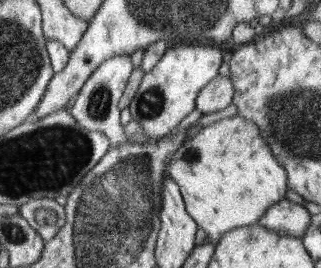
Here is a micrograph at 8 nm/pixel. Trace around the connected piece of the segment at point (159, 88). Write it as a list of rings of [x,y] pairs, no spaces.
[[[183,45],[167,49],[157,64],[144,73],[137,93],[129,103],[131,120],[139,122],[143,132],[152,138],[161,139],[179,126],[179,122],[195,110],[195,98],[199,90],[207,86],[219,74],[223,52],[215,45]]]

